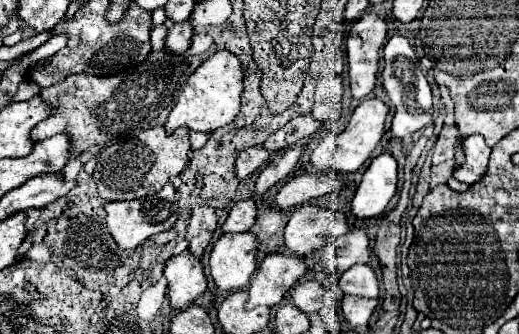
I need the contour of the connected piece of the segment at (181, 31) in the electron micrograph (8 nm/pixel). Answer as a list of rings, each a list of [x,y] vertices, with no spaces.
[[[182,21],[176,23],[166,37],[166,49],[174,51],[174,53],[186,53],[190,47],[190,39],[194,35],[194,27],[190,21]]]

